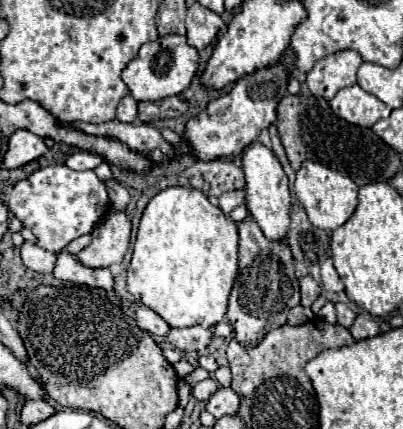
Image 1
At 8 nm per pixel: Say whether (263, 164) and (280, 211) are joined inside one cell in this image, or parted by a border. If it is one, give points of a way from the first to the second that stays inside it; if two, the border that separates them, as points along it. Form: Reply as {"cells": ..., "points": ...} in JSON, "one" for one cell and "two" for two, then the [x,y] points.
{"cells":"one","points":[[281,205]]}

